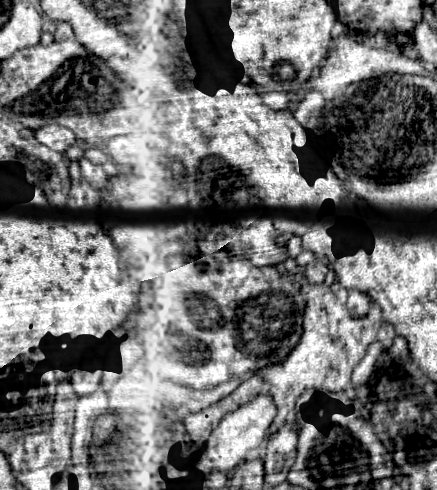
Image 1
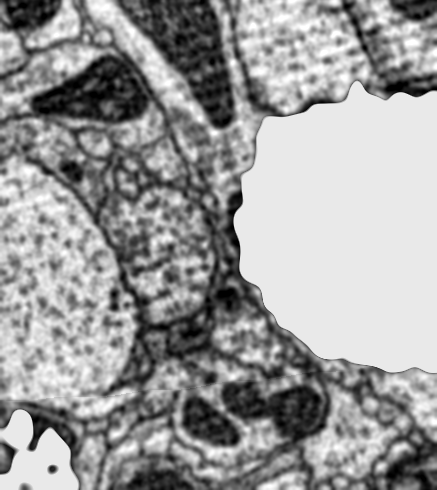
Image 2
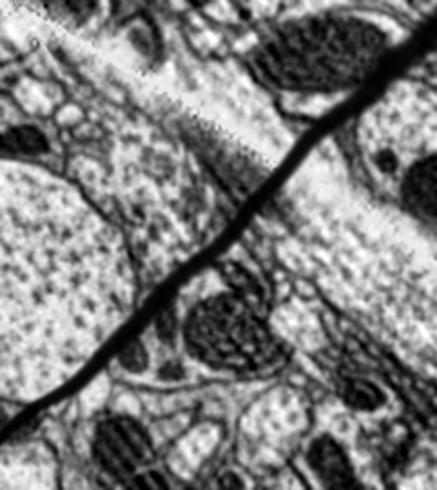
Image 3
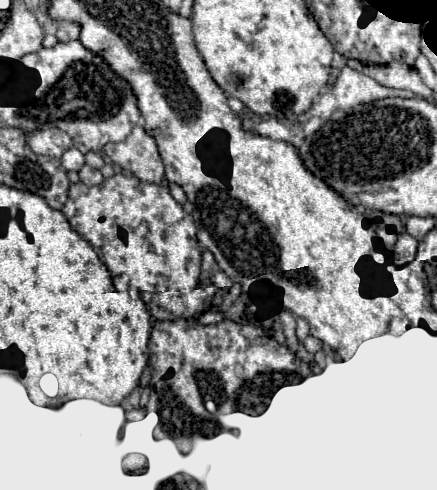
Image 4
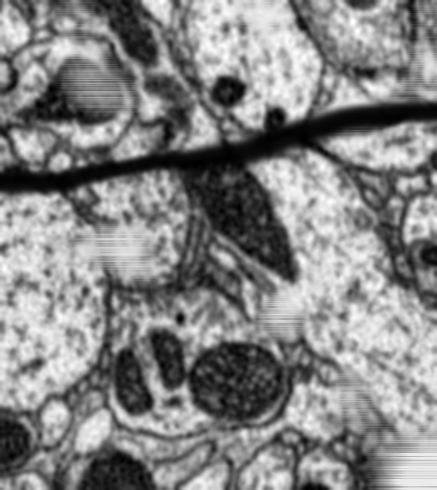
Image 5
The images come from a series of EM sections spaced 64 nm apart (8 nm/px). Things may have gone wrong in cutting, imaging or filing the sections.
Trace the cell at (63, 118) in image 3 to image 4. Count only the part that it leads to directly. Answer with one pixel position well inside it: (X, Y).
(72, 160)

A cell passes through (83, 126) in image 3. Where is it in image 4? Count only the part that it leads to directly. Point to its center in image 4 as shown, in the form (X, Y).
(90, 177)

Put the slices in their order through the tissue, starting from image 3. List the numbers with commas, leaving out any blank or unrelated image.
3, 5, 4, 1, 2

